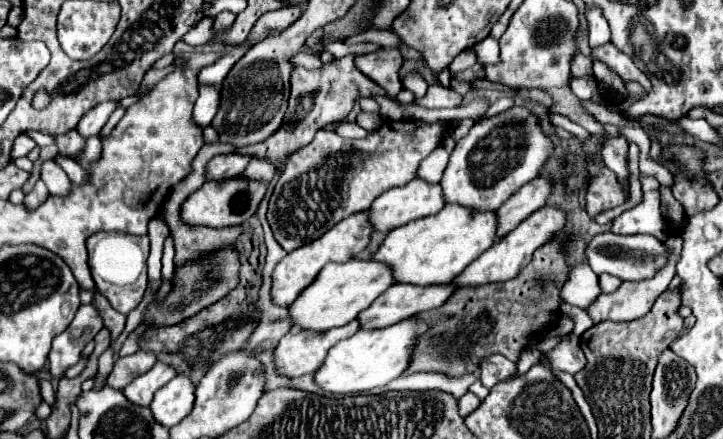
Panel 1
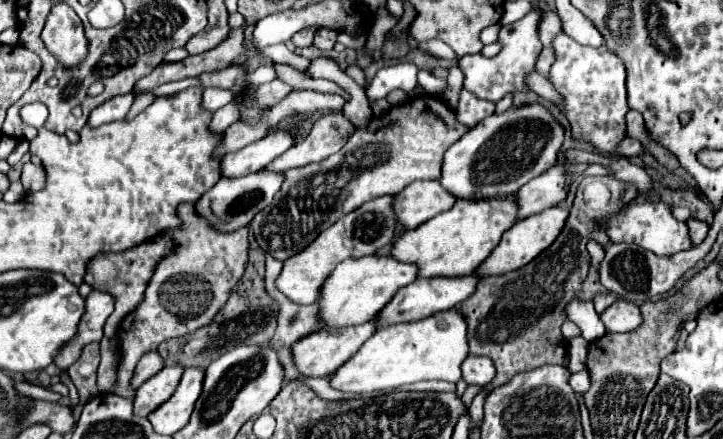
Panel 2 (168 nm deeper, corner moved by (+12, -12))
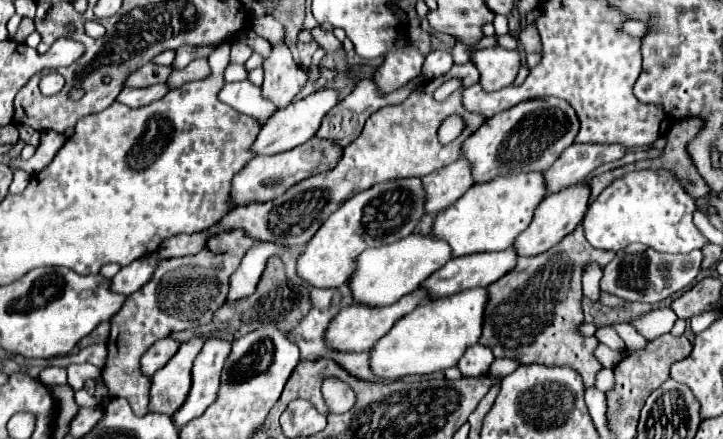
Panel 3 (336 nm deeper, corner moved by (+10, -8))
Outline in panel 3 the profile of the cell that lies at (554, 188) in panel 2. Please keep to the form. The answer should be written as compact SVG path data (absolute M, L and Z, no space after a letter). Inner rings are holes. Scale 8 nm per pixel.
M572 144L562 152L552 168L544 172L550 192L586 180L598 166L620 160L626 154L622 144Z

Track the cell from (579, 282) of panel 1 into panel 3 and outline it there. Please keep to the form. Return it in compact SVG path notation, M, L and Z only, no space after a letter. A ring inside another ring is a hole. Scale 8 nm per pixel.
M598 328L596 330L596 338L598 338L598 342L606 344L612 350L624 350L626 348L624 342L622 342L622 338L616 334L614 328Z

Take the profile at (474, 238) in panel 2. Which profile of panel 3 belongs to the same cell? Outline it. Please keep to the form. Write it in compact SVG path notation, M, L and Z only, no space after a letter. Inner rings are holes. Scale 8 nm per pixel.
M544 172L496 176L484 184L474 184L458 202L442 210L432 226L432 234L446 240L452 246L454 256L506 250L514 244L516 236L528 228L534 210L546 198L546 194Z

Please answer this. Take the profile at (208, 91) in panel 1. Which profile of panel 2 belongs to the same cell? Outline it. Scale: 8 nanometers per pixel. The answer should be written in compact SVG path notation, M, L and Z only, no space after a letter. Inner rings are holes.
M206 88L202 92L202 108L208 112L216 112L220 106L226 106L232 102L232 92L222 88Z

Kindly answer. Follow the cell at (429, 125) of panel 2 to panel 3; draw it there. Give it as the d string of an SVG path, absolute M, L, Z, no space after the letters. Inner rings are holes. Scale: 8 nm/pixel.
M474 62L454 64L448 74L434 78L430 82L424 82L402 104L386 106L386 108L380 108L378 112L374 112L366 120L362 134L352 144L348 144L344 148L342 160L330 172L310 176L310 180L302 180L302 184L296 184L294 188L290 188L290 192L282 194L276 200L238 206L230 212L230 216L222 218L214 228L208 228L206 232L198 232L198 234L190 234L190 236L172 236L170 240L164 240L162 248L160 248L162 258L198 254L206 246L208 238L212 238L220 232L230 232L230 230L238 230L238 228L242 228L252 240L274 240L276 244L286 244L288 248L304 246L318 232L322 222L332 212L336 212L346 200L350 200L354 194L368 190L372 184L394 180L394 178L428 176L430 172L448 164L448 154L450 154L450 162L458 160L462 156L464 140L468 136L472 136L486 122L486 118L482 114L468 112L462 104L462 90L466 86L472 86L478 82L480 82L480 72L478 72ZM450 78L462 78L464 86L460 90L456 90L448 100L436 102L432 98L434 90ZM454 112L462 112L462 118L466 120L466 130L462 132L462 136L458 140L450 142L450 146L442 146L436 138L438 126L442 124L442 120L446 116L450 116Z

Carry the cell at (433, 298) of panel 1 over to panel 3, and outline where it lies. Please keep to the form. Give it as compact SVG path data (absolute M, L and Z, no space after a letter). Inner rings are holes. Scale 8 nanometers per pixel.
M510 246L502 252L478 252L478 254L470 254L470 256L458 256L450 262L446 262L446 266L442 266L438 272L434 272L426 284L422 284L422 288L426 288L430 292L430 298L438 298L438 296L452 296L458 294L462 290L468 288L478 288L478 286L490 286L492 282L496 282L498 278L502 278L504 274L508 274L510 270L514 270L516 266L516 248Z

